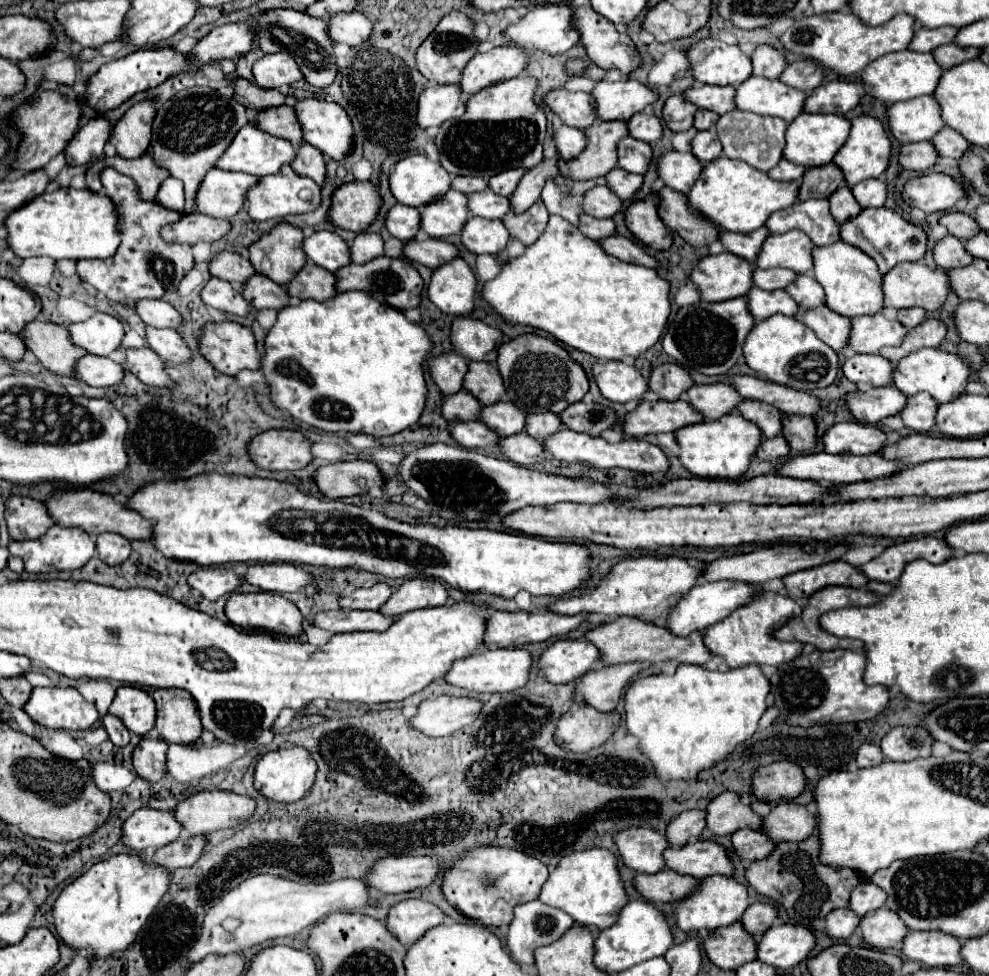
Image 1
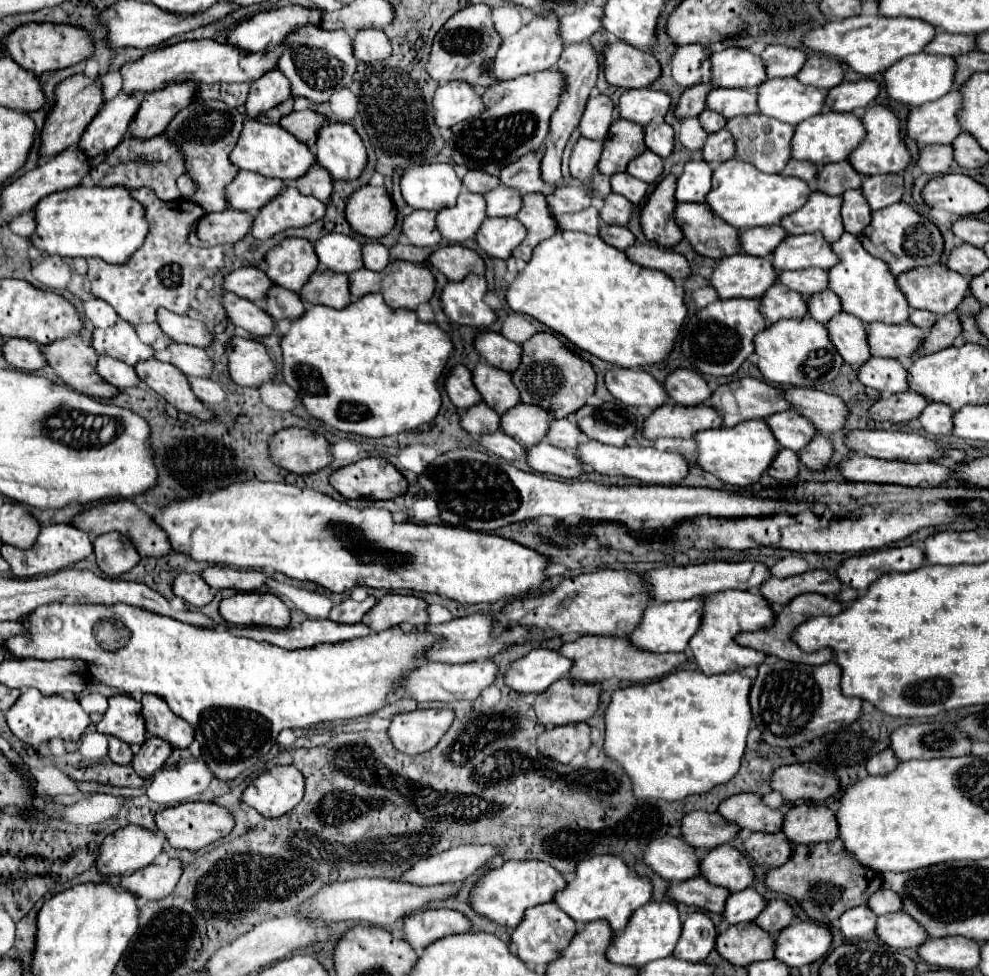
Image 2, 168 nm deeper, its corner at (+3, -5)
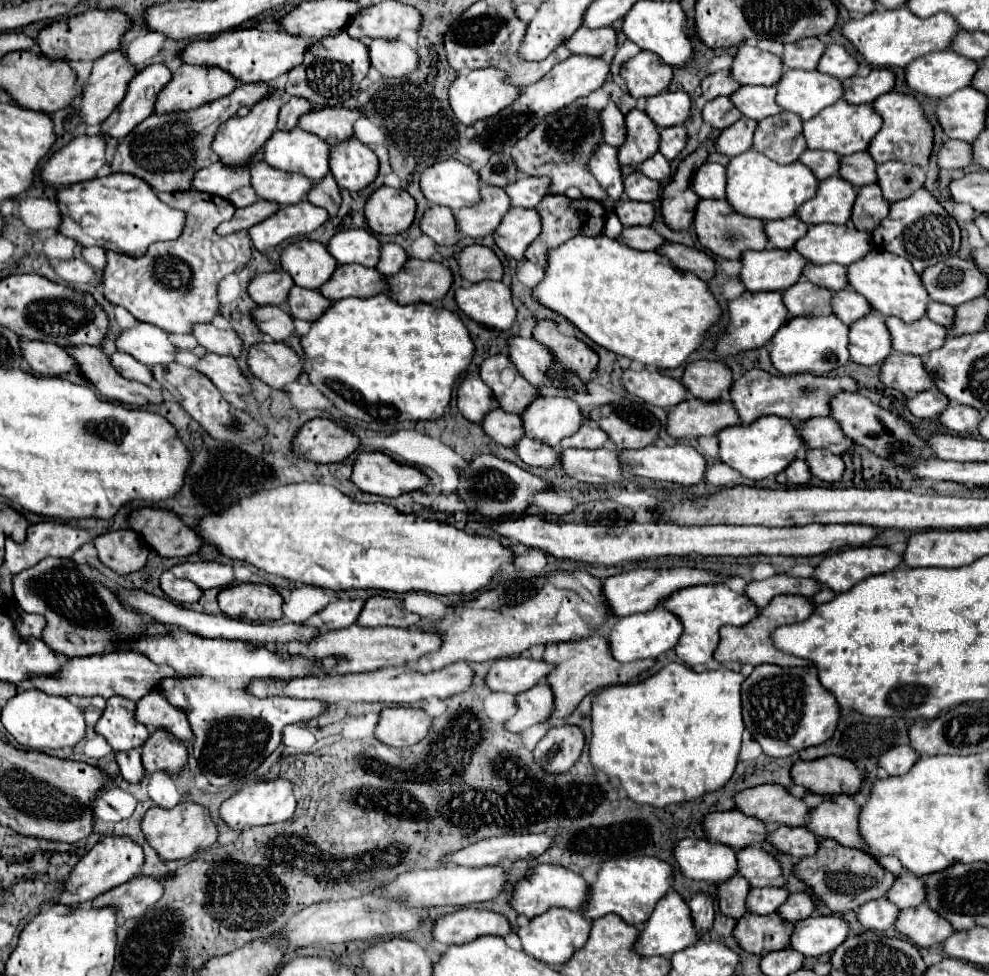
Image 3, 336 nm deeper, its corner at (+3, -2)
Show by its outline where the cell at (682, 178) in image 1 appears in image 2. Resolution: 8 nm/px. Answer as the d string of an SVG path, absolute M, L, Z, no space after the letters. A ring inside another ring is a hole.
M689 161L677 181L677 201L695 201L705 203L705 197L711 189L713 169L705 161Z

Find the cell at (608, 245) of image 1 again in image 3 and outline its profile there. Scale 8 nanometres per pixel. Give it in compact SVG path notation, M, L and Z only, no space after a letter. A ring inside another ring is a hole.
M665 242L663 246L657 248L657 254L667 256L675 268L679 268L681 272L693 272L701 280L711 280L715 274L713 258L697 248Z

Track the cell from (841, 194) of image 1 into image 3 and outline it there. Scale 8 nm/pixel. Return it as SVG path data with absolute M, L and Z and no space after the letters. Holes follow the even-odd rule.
M877 184L859 188L851 210L851 220L857 230L861 232L875 230L887 212L889 212L889 202L885 202L885 198L881 196L881 188Z

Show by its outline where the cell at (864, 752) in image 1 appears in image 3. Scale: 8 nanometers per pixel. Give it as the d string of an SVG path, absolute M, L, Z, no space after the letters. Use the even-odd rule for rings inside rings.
M893 746L889 752L885 752L879 758L879 766L883 770L887 770L887 774L891 776L899 776L899 774L907 774L909 768L917 762L917 754L913 754L911 746Z

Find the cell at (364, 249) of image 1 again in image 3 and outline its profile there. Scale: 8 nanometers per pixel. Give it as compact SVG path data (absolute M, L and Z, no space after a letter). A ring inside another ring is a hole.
M383 244L381 250L379 250L379 262L377 262L377 270L383 274L383 276L389 276L389 274L395 274L407 260L407 252L399 246L399 244Z

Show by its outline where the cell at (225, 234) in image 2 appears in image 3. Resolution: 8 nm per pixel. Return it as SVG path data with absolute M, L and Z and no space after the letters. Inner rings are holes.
M257 200L257 202L255 202L255 204L251 204L251 206L239 208L235 214L237 214L237 216L243 220L243 230L249 230L251 226L255 226L255 224L259 224L261 220L269 218L269 216L271 216L271 214L273 214L277 208L279 208L277 204Z

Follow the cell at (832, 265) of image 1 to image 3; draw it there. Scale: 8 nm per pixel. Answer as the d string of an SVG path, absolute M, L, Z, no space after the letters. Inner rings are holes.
M871 250L861 260L853 262L847 268L847 282L855 292L865 296L865 300L875 312L883 316L897 316L903 322L913 322L925 316L925 306L929 302L929 296L925 294L925 288L919 282L919 274L901 256Z

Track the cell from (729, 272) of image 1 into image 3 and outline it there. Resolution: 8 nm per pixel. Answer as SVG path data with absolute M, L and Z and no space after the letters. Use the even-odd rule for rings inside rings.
M745 250L739 280L751 292L785 290L797 282L805 260L791 250Z

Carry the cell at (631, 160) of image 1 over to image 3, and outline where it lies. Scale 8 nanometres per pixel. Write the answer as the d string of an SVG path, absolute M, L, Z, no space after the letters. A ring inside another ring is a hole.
M657 152L653 154L649 160L645 160L639 170L647 176L647 178L653 178L653 180L665 180L669 174L671 174L671 168L669 168L669 162Z

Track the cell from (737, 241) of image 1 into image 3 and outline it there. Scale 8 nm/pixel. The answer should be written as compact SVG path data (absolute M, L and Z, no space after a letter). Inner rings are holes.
M797 216L765 222L765 236L767 236L769 246L781 248L781 250L793 248L793 244L801 236L805 236L805 232L807 232L807 226Z

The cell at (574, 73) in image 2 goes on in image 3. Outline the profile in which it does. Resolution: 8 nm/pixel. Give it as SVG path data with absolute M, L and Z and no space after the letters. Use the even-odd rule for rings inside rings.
M605 26L601 30L589 30L589 28L579 28L569 42L565 42L567 50L573 54L583 54L591 58L601 58L605 52L615 50L615 30Z

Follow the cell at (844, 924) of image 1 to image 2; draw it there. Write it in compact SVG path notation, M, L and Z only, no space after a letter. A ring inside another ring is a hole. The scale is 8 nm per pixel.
M859 905L857 909L849 909L839 917L839 927L841 933L847 939L863 939L869 937L875 931L877 925L877 915L867 907L867 905Z

